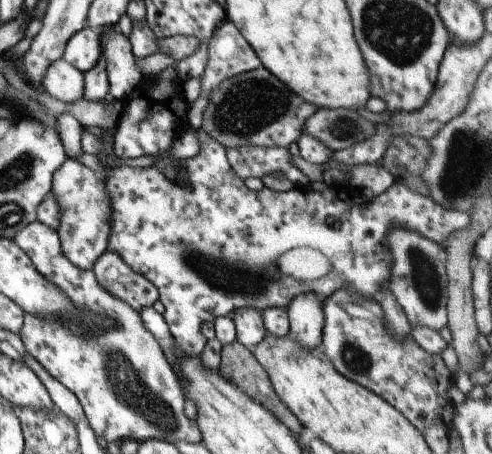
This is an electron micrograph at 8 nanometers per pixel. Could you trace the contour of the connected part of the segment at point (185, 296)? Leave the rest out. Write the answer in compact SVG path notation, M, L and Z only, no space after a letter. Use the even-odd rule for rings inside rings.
M106 130L109 136L106 139L100 140L104 143L104 153L95 158L99 159L103 167L109 171L109 179L104 180L104 186L110 197L110 206L112 214L110 217L110 234L106 249L109 252L117 254L135 273L142 275L149 283L155 286L158 291L158 300L162 303L164 311L163 319L167 324L169 333L172 335L173 341L177 343L179 351L184 356L198 356L204 345L206 337L200 332L200 325L203 322L212 322L216 317L229 316L233 310L240 310L242 307L252 307L263 311L265 308L287 307L290 299L297 294L305 292L317 293L319 297L327 299L327 295L333 290L341 288L353 290L354 294L361 294L363 298L375 300L376 293L380 292L381 288L388 285L388 277L390 274L390 265L392 258L388 253L388 248L384 241L384 233L393 226L401 226L410 230L415 230L423 237L434 241L444 249L444 241L448 238L452 231L463 230L468 226L470 219L465 211L444 209L438 203L435 203L430 198L423 197L417 192L411 191L403 184L391 184L383 193L378 196L366 198L356 188L341 185L331 184L323 192L313 191L309 185L305 189L293 187L285 192L275 192L263 186L259 191L251 191L243 184L242 179L235 175L226 158L226 149L215 139L210 138L205 130L196 130L199 143L198 153L190 158L185 158L183 161L184 169L182 171L182 179L188 182L188 186L180 186L172 182L161 170L155 166L146 168L132 168L119 165L119 163L105 163L105 151L109 155L114 155L112 151L112 135L113 131Z

